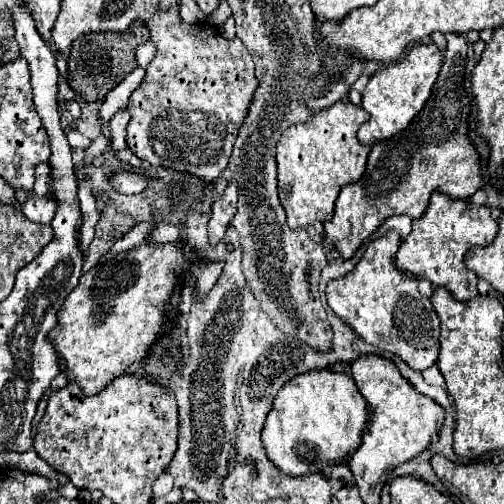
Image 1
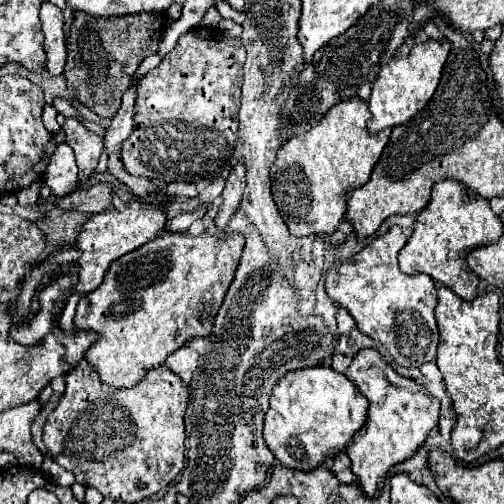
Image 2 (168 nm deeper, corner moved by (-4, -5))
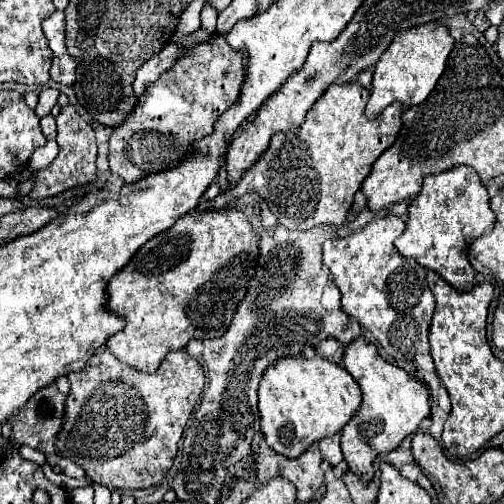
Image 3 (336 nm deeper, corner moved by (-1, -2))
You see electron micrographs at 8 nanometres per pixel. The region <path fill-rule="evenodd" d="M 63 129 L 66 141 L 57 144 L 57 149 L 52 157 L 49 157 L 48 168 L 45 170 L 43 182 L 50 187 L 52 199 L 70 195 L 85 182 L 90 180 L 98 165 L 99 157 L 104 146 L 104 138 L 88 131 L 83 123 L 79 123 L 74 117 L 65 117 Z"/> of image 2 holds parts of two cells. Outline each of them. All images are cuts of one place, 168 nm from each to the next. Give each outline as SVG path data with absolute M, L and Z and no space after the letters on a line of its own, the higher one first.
M65 117L63 129L66 134L65 143L72 148L78 169L78 184L83 185L90 180L98 165L104 146L104 138L88 131L83 123L74 117Z
M65 142L57 144L56 151L49 157L43 182L50 187L52 199L70 195L81 186L78 184L75 155Z

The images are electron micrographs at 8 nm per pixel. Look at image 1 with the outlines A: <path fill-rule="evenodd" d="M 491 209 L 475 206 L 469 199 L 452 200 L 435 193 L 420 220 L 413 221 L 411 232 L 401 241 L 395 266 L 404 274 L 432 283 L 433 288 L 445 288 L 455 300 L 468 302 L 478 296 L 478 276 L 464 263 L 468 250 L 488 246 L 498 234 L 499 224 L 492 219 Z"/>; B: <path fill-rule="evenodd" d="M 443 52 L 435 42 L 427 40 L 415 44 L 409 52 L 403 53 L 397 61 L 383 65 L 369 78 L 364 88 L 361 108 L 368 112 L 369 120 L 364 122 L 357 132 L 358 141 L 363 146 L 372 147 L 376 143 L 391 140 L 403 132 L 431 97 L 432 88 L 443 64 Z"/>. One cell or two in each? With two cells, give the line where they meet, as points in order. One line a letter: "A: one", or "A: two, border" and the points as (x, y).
A: one
B: one

